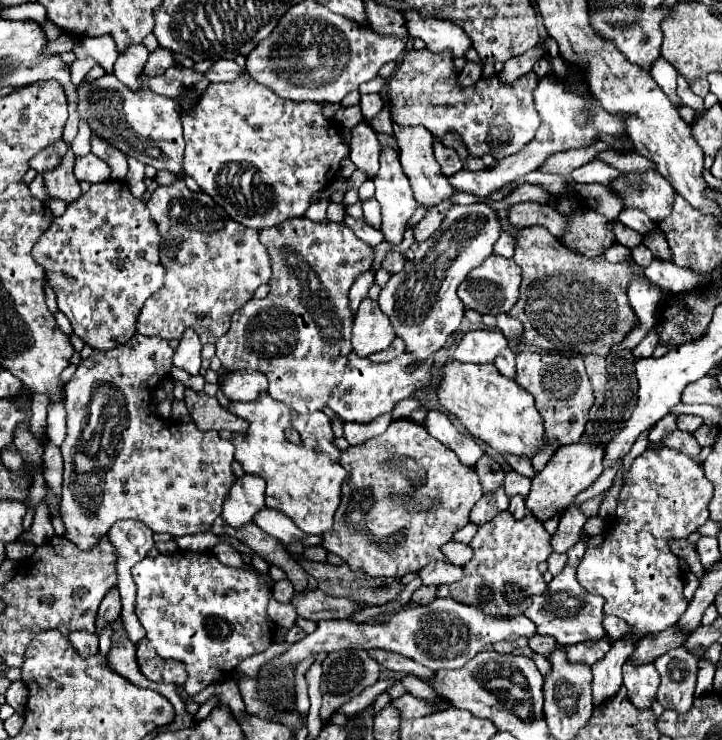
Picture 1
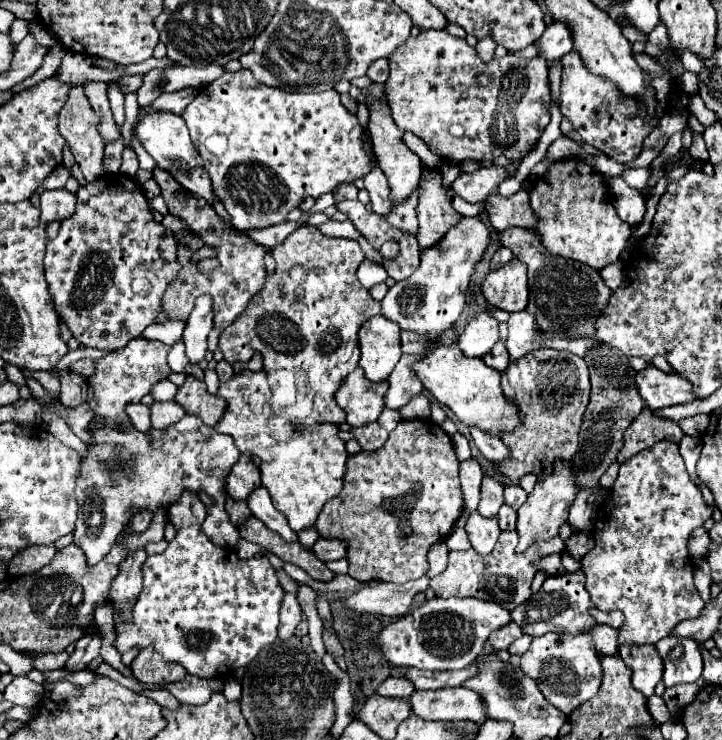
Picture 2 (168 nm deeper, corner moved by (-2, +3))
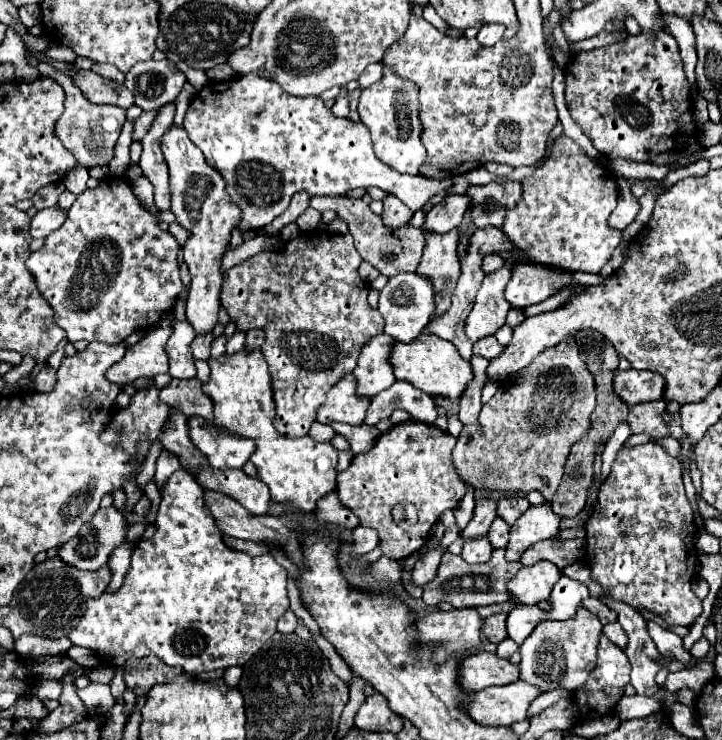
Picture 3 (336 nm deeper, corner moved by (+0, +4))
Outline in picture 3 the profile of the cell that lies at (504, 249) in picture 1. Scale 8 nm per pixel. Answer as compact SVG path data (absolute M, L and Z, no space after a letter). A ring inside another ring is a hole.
M487 255L481 263L481 269L483 269L483 273L493 273L495 269L501 267L501 263L505 263L505 261L499 255Z

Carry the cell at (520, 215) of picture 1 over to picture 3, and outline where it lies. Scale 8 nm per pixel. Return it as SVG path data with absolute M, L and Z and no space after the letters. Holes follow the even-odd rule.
M511 179L475 185L465 191L471 199L471 221L483 229L487 225L501 227L505 211L511 211L521 201L521 185Z

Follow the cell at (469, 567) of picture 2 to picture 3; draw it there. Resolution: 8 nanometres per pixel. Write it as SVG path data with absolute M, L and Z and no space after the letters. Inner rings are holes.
M495 549L489 563L485 565L469 565L459 555L445 553L441 559L441 567L437 577L423 585L423 601L429 607L439 607L441 603L451 603L453 607L479 607L479 605L495 605L507 601L507 581L521 569L521 563L509 563L505 559L503 549Z

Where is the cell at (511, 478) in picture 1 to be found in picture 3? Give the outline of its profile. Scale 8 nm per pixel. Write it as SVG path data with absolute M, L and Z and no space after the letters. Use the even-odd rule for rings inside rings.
M509 497L509 499L501 499L497 505L497 515L507 521L509 525L515 523L517 517L521 517L525 511L529 509L529 501L525 497Z

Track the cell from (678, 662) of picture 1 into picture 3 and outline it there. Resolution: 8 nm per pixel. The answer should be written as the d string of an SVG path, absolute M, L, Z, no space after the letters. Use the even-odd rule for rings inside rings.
M647 621L647 629L649 629L649 635L651 635L651 639L657 645L657 651L661 655L673 655L681 663L691 661L691 653L683 649L683 641L679 635L659 627L655 621Z

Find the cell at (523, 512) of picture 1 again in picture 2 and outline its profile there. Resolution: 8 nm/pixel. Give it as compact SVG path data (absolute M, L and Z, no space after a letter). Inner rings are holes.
M503 504L503 508L499 510L499 526L501 526L501 530L513 530L515 522L517 522L517 510Z

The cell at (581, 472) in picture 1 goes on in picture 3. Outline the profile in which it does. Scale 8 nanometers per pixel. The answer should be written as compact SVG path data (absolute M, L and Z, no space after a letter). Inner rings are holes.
M549 503L531 505L511 527L509 545L505 547L507 561L519 561L533 543L551 539L559 533L559 521L561 517L551 511Z

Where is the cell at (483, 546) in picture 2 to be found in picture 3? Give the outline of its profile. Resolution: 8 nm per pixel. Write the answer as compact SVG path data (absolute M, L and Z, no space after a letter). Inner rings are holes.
M471 539L471 541L465 541L461 557L467 563L487 563L491 559L491 551L493 547L489 539Z

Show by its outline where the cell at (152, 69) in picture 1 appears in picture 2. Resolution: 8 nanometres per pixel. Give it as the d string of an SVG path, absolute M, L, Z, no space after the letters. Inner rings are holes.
M137 74L137 76L121 76L119 78L119 84L121 84L121 90L127 94L127 92L135 92L141 84L143 84L143 76Z

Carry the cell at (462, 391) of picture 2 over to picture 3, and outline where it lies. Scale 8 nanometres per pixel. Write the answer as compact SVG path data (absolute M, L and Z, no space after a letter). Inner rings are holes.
M421 333L417 339L413 339L413 343L393 341L391 353L389 353L389 363L393 367L393 375L399 381L407 381L413 387L417 387L429 395L443 395L449 401L459 401L467 383L473 379L471 363L461 359L461 355L453 347L453 343L439 339L433 333L431 335Z

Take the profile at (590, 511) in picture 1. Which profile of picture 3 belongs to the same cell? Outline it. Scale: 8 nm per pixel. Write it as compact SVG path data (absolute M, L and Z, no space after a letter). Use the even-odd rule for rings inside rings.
M649 401L649 403L637 403L629 407L627 421L631 425L633 433L647 433L651 437L665 437L667 425L661 419L661 413L665 411L665 401Z

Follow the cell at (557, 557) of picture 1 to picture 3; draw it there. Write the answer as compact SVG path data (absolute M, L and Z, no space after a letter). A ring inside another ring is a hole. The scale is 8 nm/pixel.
M539 561L537 565L531 567L521 567L519 573L509 579L507 591L509 599L515 605L533 605L537 601L549 599L553 585L561 577L561 571L549 563L549 561Z

